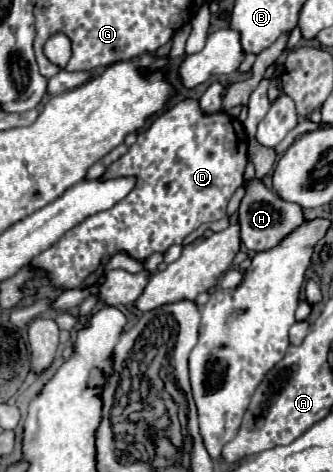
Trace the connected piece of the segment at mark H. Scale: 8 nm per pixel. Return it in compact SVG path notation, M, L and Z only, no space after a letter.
M252 177L250 181L244 181L244 197L238 207L238 225L240 225L240 239L250 251L262 251L270 249L270 245L278 245L294 225L300 225L304 221L304 213L300 205L290 205L288 201L282 201L272 189L264 185L264 181Z

